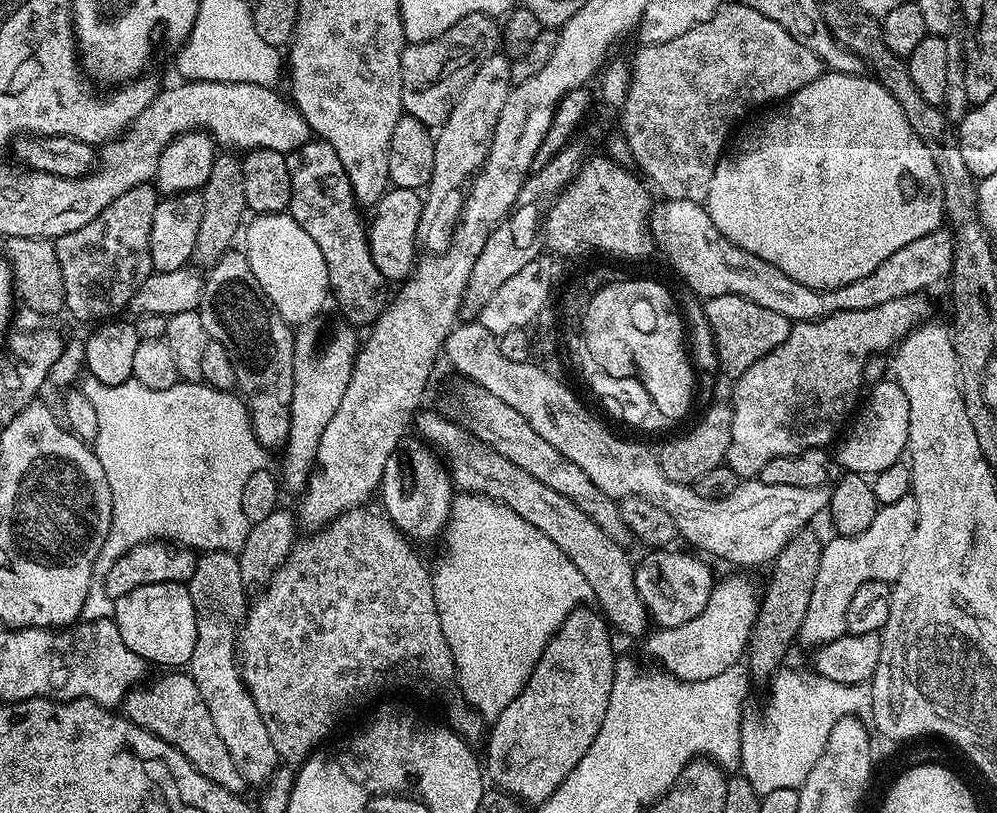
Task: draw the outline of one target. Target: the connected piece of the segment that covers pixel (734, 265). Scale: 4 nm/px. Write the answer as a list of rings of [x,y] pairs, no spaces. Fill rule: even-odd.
[[[661,199],[650,217],[650,227],[659,251],[660,248],[664,251],[673,270],[684,279],[685,286],[694,295],[707,298],[734,294],[750,302],[758,302],[758,306],[766,306],[766,310],[774,310],[774,314],[782,314],[782,318],[793,322],[821,320],[842,310],[870,310],[870,306],[882,306],[882,302],[890,302],[894,298],[923,293],[923,288],[938,283],[951,273],[956,253],[951,231],[931,232],[926,234],[926,238],[910,242],[910,246],[902,246],[902,250],[890,254],[874,274],[866,274],[866,278],[850,282],[850,286],[814,290],[810,286],[802,286],[802,282],[794,282],[794,278],[782,274],[778,266],[734,246],[734,242],[714,226],[703,203]]]

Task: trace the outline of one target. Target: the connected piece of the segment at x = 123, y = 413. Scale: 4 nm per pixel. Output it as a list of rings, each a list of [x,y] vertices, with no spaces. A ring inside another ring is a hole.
[[[90,375],[83,379],[82,390],[98,416],[94,451],[98,462],[102,462],[102,470],[106,470],[112,499],[110,530],[106,542],[102,542],[102,550],[98,550],[95,575],[102,578],[110,574],[110,566],[114,566],[126,550],[147,540],[167,540],[200,554],[239,554],[250,527],[246,514],[242,514],[242,486],[246,486],[250,474],[270,464],[269,453],[252,432],[243,399],[235,391],[220,392],[196,382],[181,382],[170,386],[170,390],[150,390],[150,386],[142,386],[142,382],[134,379],[118,386],[106,386]]]

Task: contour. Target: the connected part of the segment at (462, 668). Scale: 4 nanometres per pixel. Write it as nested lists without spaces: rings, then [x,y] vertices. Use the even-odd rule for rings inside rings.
[[[457,495],[450,505],[448,522],[442,529],[443,540],[448,549],[432,572],[434,602],[442,622],[442,634],[446,634],[446,642],[454,654],[459,691],[471,708],[491,722],[514,702],[514,698],[518,698],[556,629],[566,622],[573,610],[593,599],[590,582],[582,578],[578,566],[574,566],[574,562],[570,562],[570,558],[566,558],[538,526],[526,522],[526,518],[514,514],[510,506],[489,496]],[[516,552],[524,552],[524,592],[520,589],[520,564],[515,560]]]

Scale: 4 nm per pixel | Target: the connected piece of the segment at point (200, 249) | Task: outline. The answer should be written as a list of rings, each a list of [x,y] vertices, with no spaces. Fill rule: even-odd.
[[[225,153],[217,155],[214,166],[210,168],[210,175],[206,183],[200,189],[202,215],[201,223],[198,225],[193,261],[204,264],[203,266],[214,264],[225,252],[229,251],[235,236],[237,239],[247,211],[240,160],[230,156],[231,153]]]

